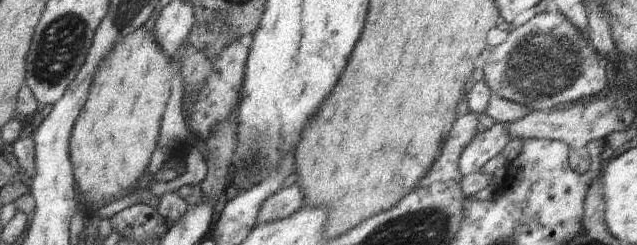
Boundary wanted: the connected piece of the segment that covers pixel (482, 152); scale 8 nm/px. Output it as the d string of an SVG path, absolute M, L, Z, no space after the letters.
M495 123L490 129L476 132L474 140L462 154L459 163L461 172L465 176L478 173L488 160L501 152L509 140L505 134L505 125L501 123Z

